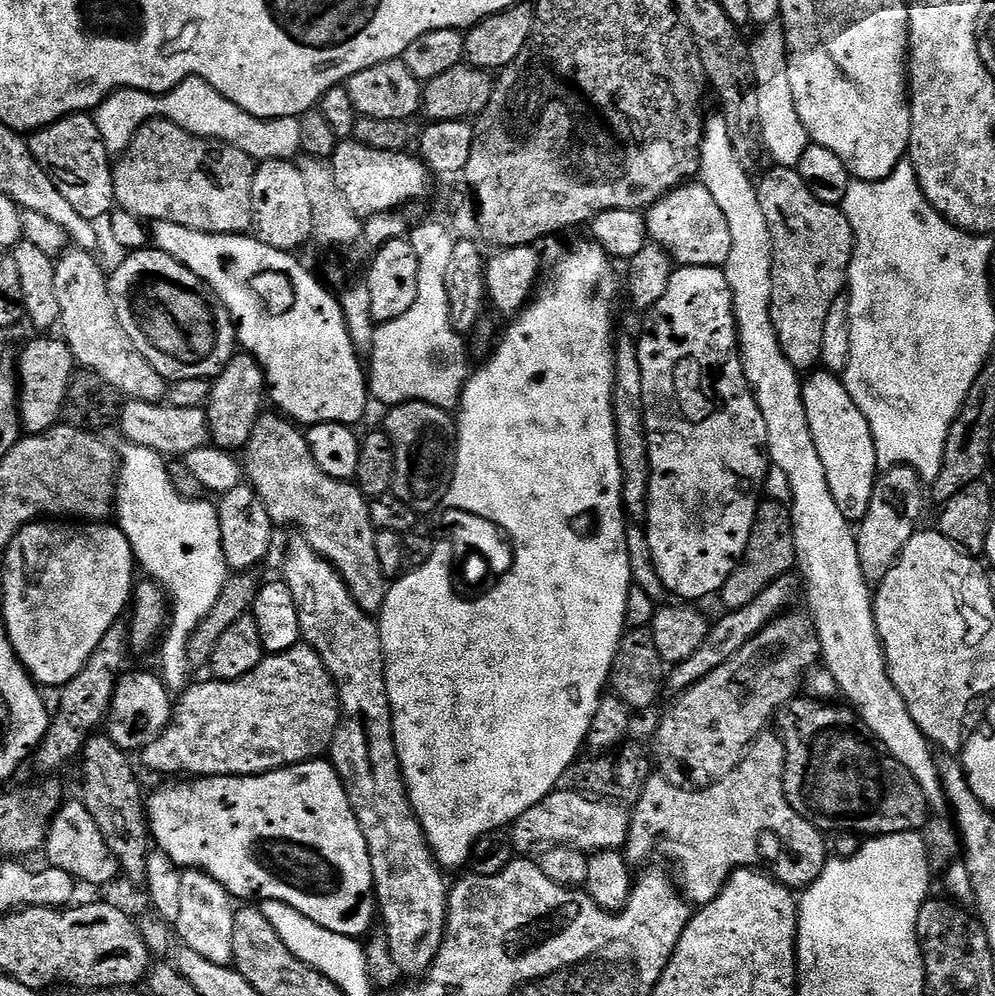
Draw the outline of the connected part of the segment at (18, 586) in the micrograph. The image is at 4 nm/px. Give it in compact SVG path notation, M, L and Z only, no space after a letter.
M37 522L28 524L19 534L8 543L4 556L4 616L2 622L8 628L8 637L18 654L18 658L24 663L25 668L36 681L37 685L49 684L54 690L68 684L86 666L88 659L94 654L98 642L102 642L102 634L110 630L115 620L121 619L129 607L134 595L134 579L132 580L132 547L126 538L126 534L119 526L113 526L108 522Z

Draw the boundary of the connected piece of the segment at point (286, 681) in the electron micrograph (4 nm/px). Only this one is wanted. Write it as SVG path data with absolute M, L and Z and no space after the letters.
M306 643L295 644L285 652L265 655L257 668L237 680L208 678L205 684L193 683L175 701L172 720L139 753L141 760L152 772L165 772L176 778L179 772L188 778L205 776L260 776L292 764L323 757L331 749L336 729L340 727L340 696L332 675L324 668L319 654Z

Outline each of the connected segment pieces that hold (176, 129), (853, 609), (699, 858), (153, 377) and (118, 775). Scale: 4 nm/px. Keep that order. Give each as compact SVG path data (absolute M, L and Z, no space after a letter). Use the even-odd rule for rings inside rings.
M151 120L140 127L128 149L119 153L115 161L112 177L116 204L120 210L143 222L178 222L178 226L209 232L215 236L248 234L253 231L252 195L257 167L257 161L235 148L233 144L195 136L169 120Z
M713 114L704 120L704 136L700 139L698 149L698 176L706 190L718 202L722 214L726 214L726 226L730 226L730 258L722 266L726 282L732 295L732 311L736 313L736 334L740 341L740 361L744 363L744 377L748 380L756 405L762 410L762 422L766 422L766 442L768 459L778 470L786 474L786 482L790 482L792 499L792 525L794 526L794 546L796 547L796 568L804 575L804 584L808 587L807 611L816 623L816 632L820 638L820 658L823 667L828 669L834 678L839 695L842 697L870 726L870 730L886 746L886 750L910 774L914 774L914 782L922 786L922 794L926 794L926 802L933 813L949 811L948 799L942 790L942 782L936 765L937 753L931 740L927 740L918 730L918 722L910 718L910 710L898 694L894 682L888 673L888 659L884 657L884 645L880 642L878 626L876 625L876 609L874 607L874 592L868 579L862 574L858 562L858 546L853 525L838 510L838 502L834 502L834 494L830 494L830 482L826 482L826 466L822 466L822 458L818 458L818 449L814 446L814 434L810 434L810 422L806 422L806 406L802 402L802 380L798 370L782 354L782 346L776 337L776 331L770 318L770 302L772 301L772 235L766 222L766 214L762 214L760 193L757 185L752 184L748 177L749 169L738 158L734 150L734 142L730 142L730 130L726 130L723 116Z
M775 731L761 732L740 765L730 774L726 774L726 778L695 790L688 788L679 788L659 774L649 776L638 802L631 809L628 843L622 851L632 866L647 865L648 856L661 856L662 859L669 860L664 861L669 865L676 864L678 884L689 904L703 906L714 902L714 898L724 889L724 884L737 868L763 870L772 879L793 890L807 888L822 874L830 859L828 848L824 845L825 833L815 828L806 818L802 818L802 814L798 814L798 810L794 810L794 806L790 806L786 798L784 742Z
M73 247L55 261L54 294L58 294L60 311L59 331L62 339L70 346L72 357L81 369L97 372L103 380L110 382L121 397L141 400L151 404L161 403L167 397L169 385L164 376L138 354L130 342L126 330L114 314L114 302L108 289L109 273L104 272L97 257L91 252Z
M92 734L84 744L80 772L84 775L82 803L90 810L90 818L102 830L108 855L128 880L143 885L148 878L150 833L146 815L146 796L140 793L140 780L132 769L129 753L123 752L107 735Z

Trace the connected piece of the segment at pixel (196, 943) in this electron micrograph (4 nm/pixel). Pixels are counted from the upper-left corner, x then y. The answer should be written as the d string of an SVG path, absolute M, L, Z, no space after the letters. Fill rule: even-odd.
M196 869L183 871L181 913L174 925L181 943L215 965L229 965L233 958L233 918L236 913L233 897L208 873Z

